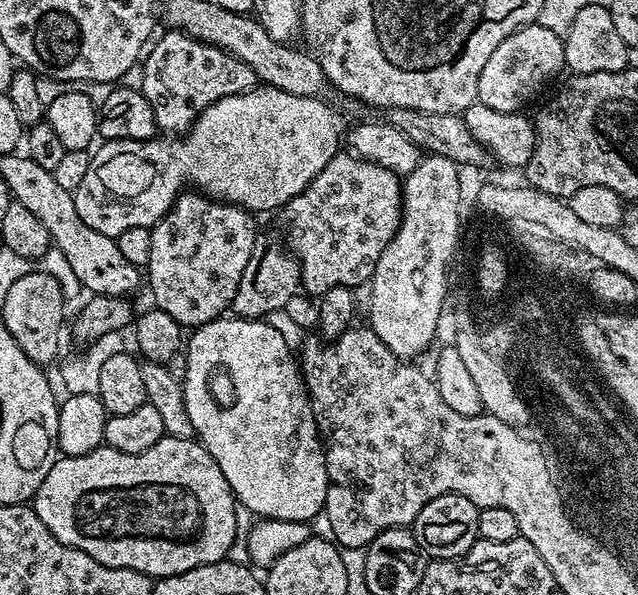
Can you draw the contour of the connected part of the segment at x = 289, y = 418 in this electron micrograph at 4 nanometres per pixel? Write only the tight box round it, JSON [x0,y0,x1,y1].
[183,317,329,521]

